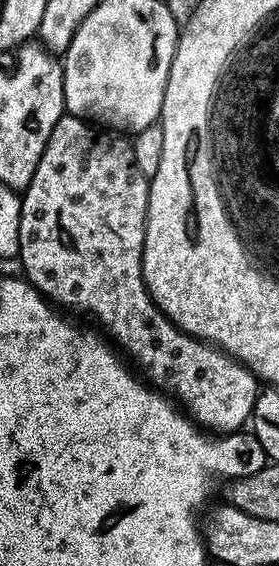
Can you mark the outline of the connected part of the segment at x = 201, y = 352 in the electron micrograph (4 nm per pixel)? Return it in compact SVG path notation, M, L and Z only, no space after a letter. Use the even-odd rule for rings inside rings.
M59 118L49 136L49 144L45 144L45 152L41 152L37 172L33 172L33 180L29 180L21 194L18 265L23 265L26 281L48 302L59 308L68 306L83 314L92 314L106 337L138 367L142 377L170 395L186 413L188 410L192 420L200 422L207 432L219 436L234 434L250 423L261 383L253 371L231 355L177 329L149 296L143 279L148 189L148 178L137 168L137 160L133 160L130 137L96 128L82 118Z

